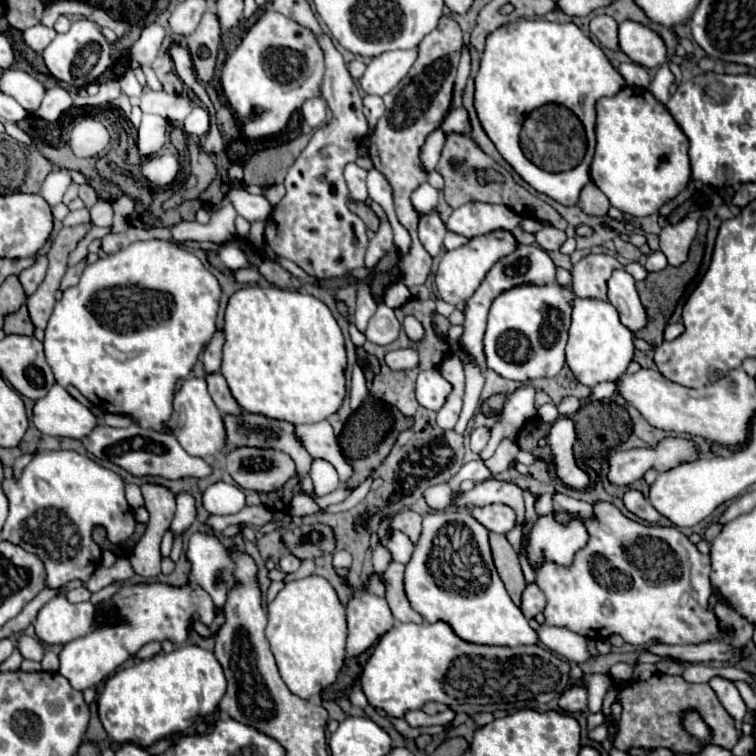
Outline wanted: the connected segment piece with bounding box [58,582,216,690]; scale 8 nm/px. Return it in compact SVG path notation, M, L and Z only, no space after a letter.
M162 582L122 584L112 596L112 606L118 614L116 624L96 626L84 638L68 642L60 652L58 672L68 678L68 682L76 690L86 690L90 686L100 684L106 676L110 676L120 664L132 658L148 642L170 640L174 644L184 644L188 640L188 632L192 632L194 614L208 628L214 624L216 618L216 606L210 594L200 586L192 586L190 582L182 586Z

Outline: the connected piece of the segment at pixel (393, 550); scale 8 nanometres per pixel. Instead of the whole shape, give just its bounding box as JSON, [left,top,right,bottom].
[380,530,410,564]

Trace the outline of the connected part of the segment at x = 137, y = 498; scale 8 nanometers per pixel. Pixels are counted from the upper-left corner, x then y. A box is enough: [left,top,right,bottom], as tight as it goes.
[126,484,144,510]

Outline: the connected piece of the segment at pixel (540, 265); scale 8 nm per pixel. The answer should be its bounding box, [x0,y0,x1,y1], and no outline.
[462,246,556,364]

